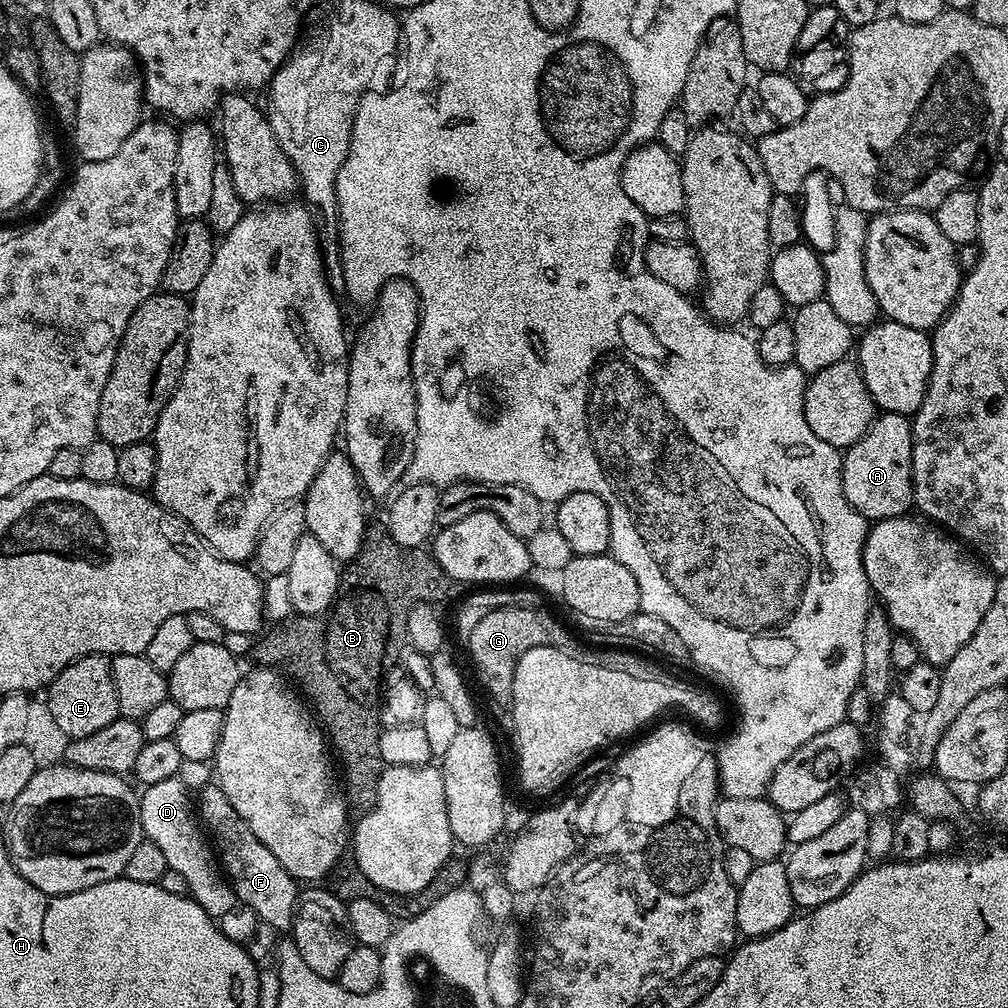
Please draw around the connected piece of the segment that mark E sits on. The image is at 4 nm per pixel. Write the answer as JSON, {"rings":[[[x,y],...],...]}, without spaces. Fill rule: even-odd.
{"rings":[[[89,654],[78,658],[58,673],[46,689],[46,708],[58,722],[59,729],[66,736],[77,740],[86,734],[95,734],[102,726],[110,726],[120,716],[118,694],[114,690],[112,661],[107,656]]]}

